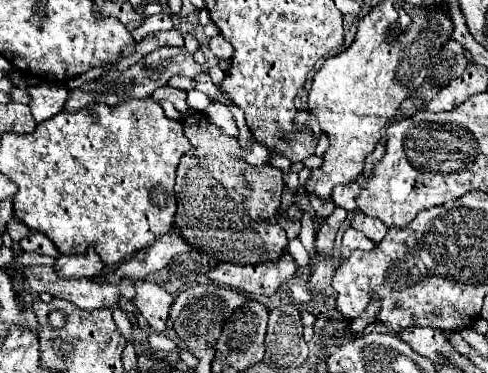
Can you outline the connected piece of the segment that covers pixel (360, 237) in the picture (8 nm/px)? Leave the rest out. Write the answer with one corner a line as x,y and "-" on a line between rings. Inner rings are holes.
347,229
345,235
343,235
343,257
349,257
351,251
355,249
363,249
363,251
371,251
375,247
375,241
371,241
369,237
365,237
361,231
355,231
355,229

